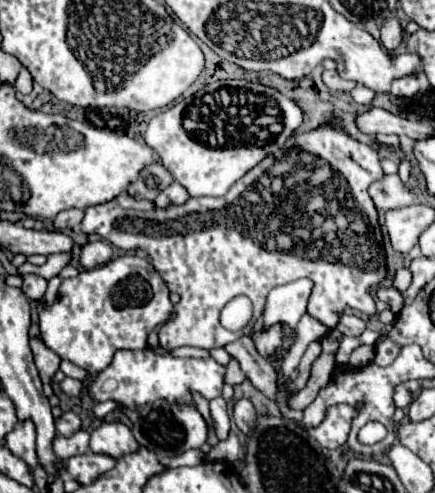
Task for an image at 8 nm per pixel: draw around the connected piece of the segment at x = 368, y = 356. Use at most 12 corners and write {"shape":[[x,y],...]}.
{"shape":[[360,345],[350,365],[362,367],[374,359],[374,347]]}

